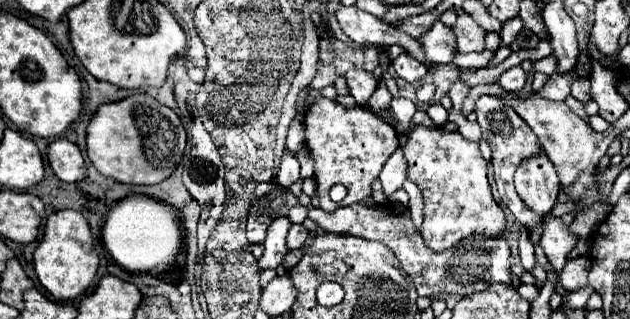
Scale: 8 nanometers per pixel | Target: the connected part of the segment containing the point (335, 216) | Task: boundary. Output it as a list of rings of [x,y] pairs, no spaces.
[[[360,203],[340,207],[332,213],[326,213],[322,209],[308,209],[308,217],[316,221],[324,231],[336,233],[336,235],[354,235],[362,239],[372,239],[384,243],[400,261],[400,267],[408,273],[412,283],[416,285],[418,295],[438,295],[442,291],[456,293],[460,297],[470,297],[478,291],[484,291],[492,283],[510,283],[510,247],[508,243],[498,239],[486,239],[482,235],[470,235],[462,239],[454,249],[448,249],[446,253],[432,253],[426,249],[420,231],[414,227],[410,219],[410,211],[404,205],[396,203],[382,203],[374,207],[364,207]]]

